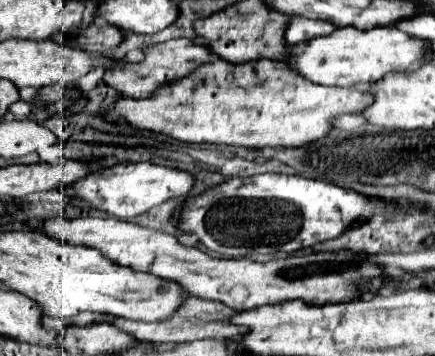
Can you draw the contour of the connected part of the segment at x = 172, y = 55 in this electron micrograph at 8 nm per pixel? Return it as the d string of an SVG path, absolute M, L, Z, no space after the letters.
M170 39L166 43L144 45L142 53L144 53L144 59L138 63L132 63L128 59L120 59L120 63L116 63L116 67L106 69L102 81L108 87L116 89L124 97L144 99L144 97L152 95L152 91L156 91L154 87L158 87L162 83L170 83L172 79L180 79L180 77L192 73L200 63L210 61L210 55L212 55L212 51L206 45L198 45L192 39Z

